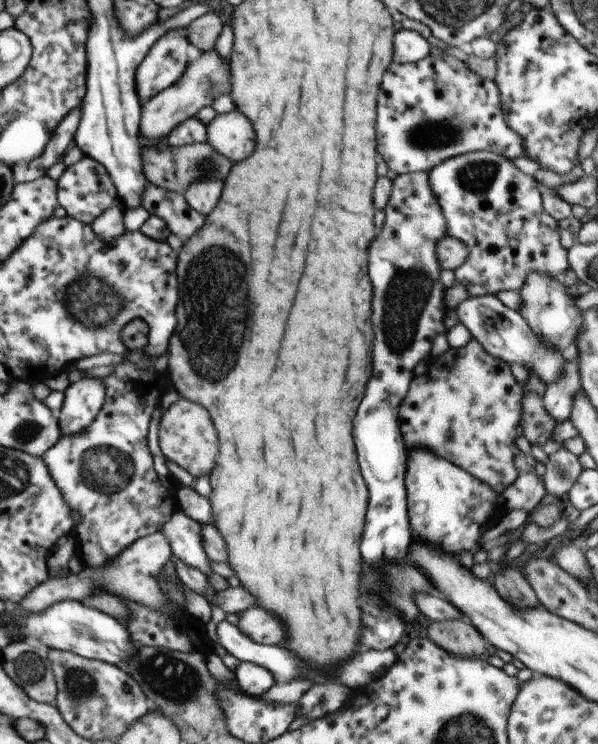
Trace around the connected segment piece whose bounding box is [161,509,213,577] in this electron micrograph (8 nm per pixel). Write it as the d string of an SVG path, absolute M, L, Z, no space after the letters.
M177 509L170 520L162 526L162 532L170 544L171 554L182 558L190 568L202 571L207 577L211 574L211 560L204 552L199 522Z

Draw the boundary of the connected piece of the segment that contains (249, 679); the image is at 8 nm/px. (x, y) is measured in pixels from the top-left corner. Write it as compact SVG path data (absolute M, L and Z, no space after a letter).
M241 661L238 668L234 671L234 680L236 686L245 695L256 697L266 694L271 686L276 683L274 676L271 676L270 670L266 670L260 664L254 664L248 661Z

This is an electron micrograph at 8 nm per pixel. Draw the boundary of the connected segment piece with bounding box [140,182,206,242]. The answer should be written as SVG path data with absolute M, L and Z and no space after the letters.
M148 182L142 194L142 208L151 215L162 217L168 230L183 242L192 238L204 226L206 215L196 212L183 193L176 193Z

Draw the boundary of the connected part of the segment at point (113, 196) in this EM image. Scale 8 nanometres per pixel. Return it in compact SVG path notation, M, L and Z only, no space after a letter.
M84 156L82 160L65 167L56 184L59 206L66 210L69 217L82 221L84 224L90 225L97 216L108 210L112 204L119 202L117 190L108 170L92 157Z

